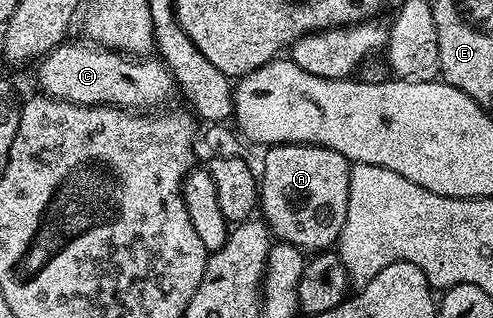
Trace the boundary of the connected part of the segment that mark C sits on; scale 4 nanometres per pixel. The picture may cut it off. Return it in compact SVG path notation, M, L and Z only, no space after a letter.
M64 41L59 44L58 47L53 48L48 55L43 56L38 60L37 66L39 67L35 71L35 79L39 82L38 90L44 95L49 95L53 99L60 99L61 101L69 101L70 103L76 103L77 105L85 105L86 107L121 107L124 109L130 109L136 113L147 113L152 109L162 108L171 99L171 94L176 94L177 86L175 79L171 75L170 70L166 65L158 58L155 57L132 57L130 55L124 55L121 51L110 51L108 47L100 47L98 45L92 45L90 42L82 41L83 43L71 43L72 41Z

